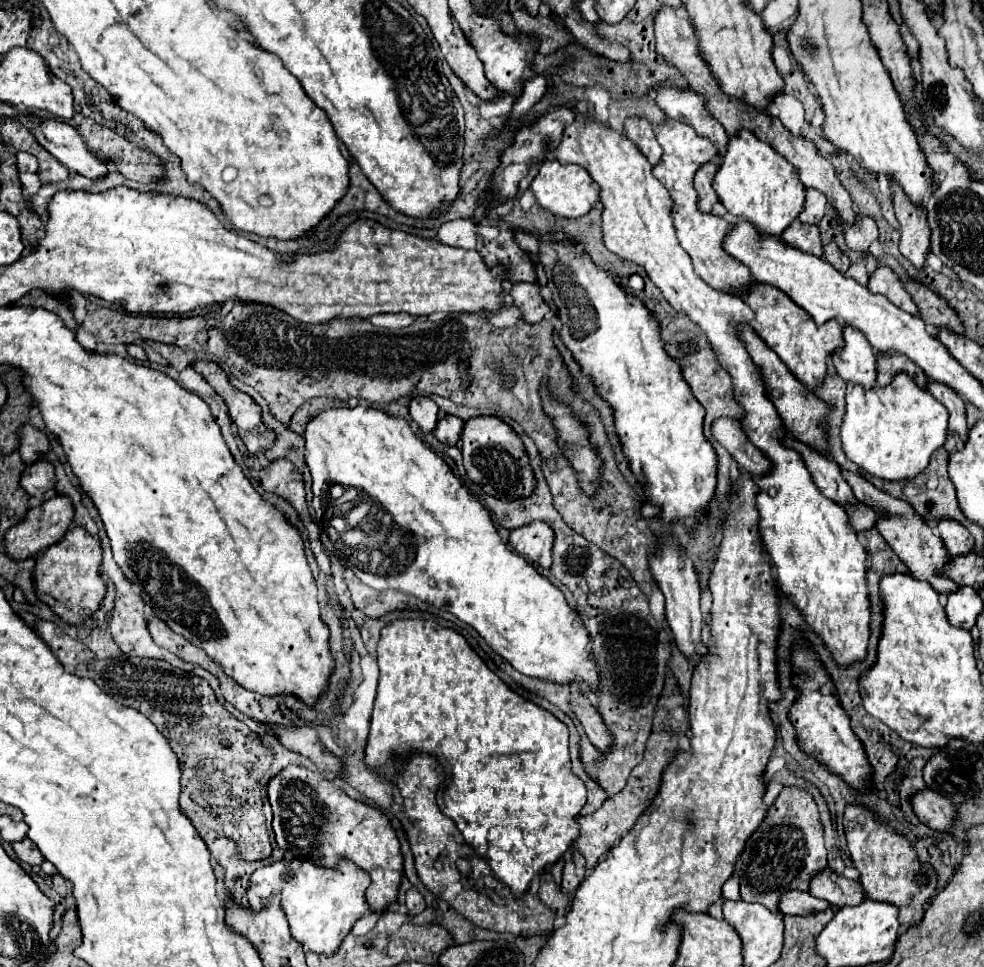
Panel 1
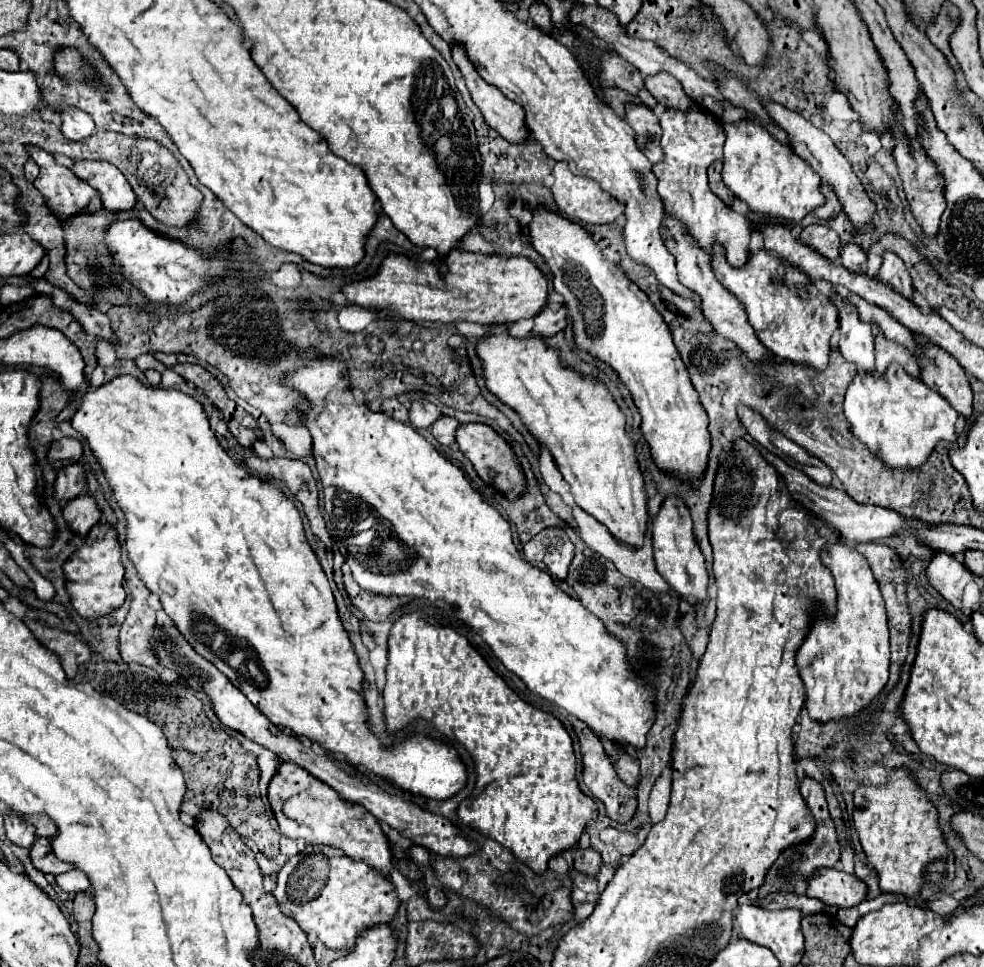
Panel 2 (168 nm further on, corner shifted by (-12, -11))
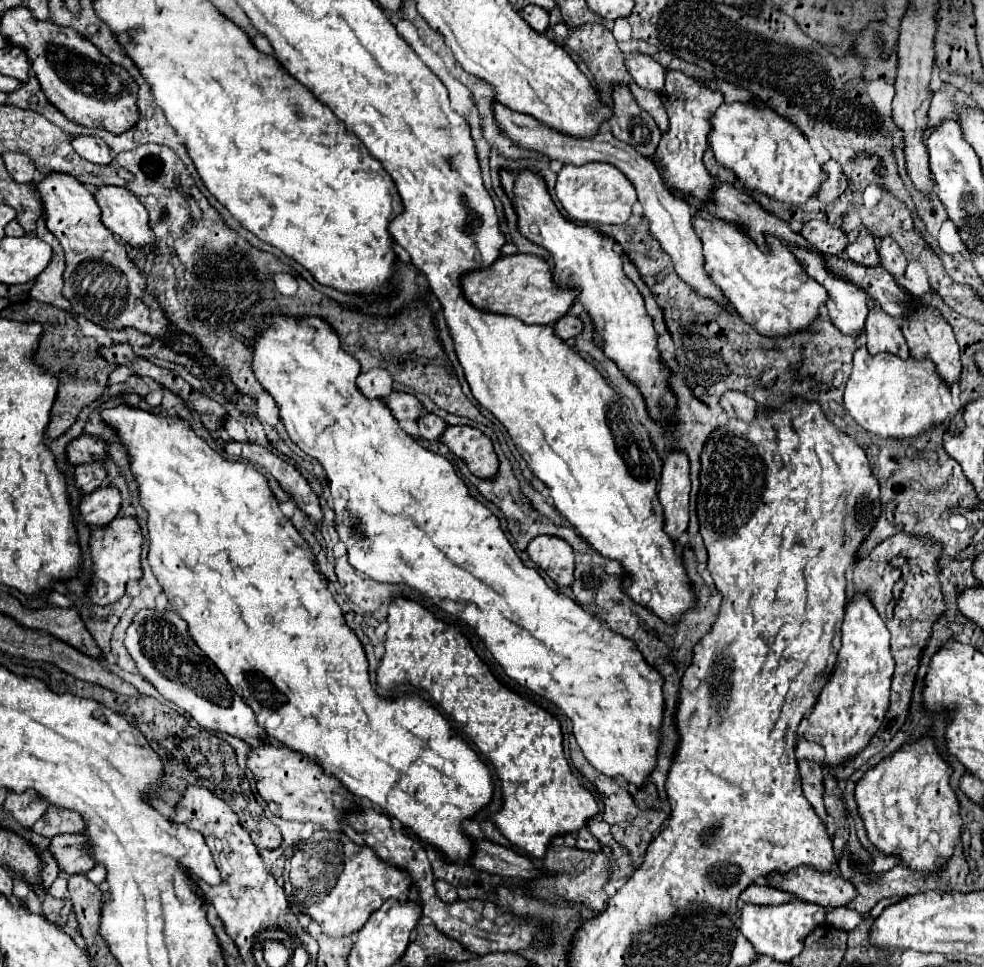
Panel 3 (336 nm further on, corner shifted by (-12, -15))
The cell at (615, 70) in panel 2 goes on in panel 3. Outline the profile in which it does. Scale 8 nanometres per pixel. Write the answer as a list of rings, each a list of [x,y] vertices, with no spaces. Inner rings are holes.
[[[632,81],[628,83],[628,87],[630,87],[630,91],[634,93],[638,105],[640,105],[646,113],[650,113],[650,115],[654,117],[654,121],[658,123],[658,127],[660,127],[662,131],[666,131],[666,127],[668,127],[668,117],[666,117],[666,111],[664,111],[664,107],[662,107],[660,95],[654,93],[654,91],[638,89],[636,83],[632,83]]]

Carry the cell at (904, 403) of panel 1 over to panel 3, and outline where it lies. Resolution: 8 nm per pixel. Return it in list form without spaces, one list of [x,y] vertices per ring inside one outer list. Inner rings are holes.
[[[862,345],[854,353],[854,369],[844,389],[844,407],[850,417],[868,433],[878,437],[914,439],[934,425],[950,423],[958,409],[952,403],[950,387],[936,375],[928,361],[902,361],[890,353],[870,355]]]

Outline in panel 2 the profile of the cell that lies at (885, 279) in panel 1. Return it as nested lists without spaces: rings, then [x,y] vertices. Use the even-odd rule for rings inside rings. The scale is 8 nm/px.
[[[886,251],[882,255],[882,265],[880,265],[880,271],[878,271],[878,279],[888,283],[894,291],[898,291],[900,295],[904,295],[906,299],[912,299],[912,281],[910,281],[910,275],[904,267],[904,261],[892,253],[892,251]]]

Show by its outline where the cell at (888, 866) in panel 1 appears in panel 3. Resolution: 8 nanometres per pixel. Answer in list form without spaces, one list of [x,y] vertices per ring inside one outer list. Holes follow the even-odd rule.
[[[922,739],[912,745],[900,747],[888,761],[880,761],[856,783],[856,805],[866,827],[870,843],[884,855],[898,857],[908,869],[918,873],[940,873],[948,865],[960,835],[962,819],[958,815],[958,801],[954,791],[948,785],[950,765],[942,761],[932,739]]]

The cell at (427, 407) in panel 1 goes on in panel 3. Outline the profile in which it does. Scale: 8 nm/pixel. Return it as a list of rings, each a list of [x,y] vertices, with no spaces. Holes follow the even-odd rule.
[[[394,391],[388,399],[386,399],[386,405],[390,407],[392,415],[398,419],[398,421],[404,421],[404,419],[410,419],[410,421],[418,421],[418,417],[422,415],[422,403],[410,395],[410,393],[402,393],[402,391]]]

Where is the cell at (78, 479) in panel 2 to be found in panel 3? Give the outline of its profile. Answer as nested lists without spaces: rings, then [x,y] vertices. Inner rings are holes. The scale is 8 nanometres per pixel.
[[[96,461],[92,465],[76,467],[76,471],[74,471],[74,487],[82,495],[88,495],[88,493],[96,491],[98,487],[102,487],[104,479],[106,479],[106,471],[104,471],[102,461]]]

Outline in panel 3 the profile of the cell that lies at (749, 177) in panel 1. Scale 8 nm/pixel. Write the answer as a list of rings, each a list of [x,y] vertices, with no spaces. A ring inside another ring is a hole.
[[[746,103],[720,105],[712,119],[710,147],[716,161],[730,169],[746,187],[788,205],[804,205],[822,187],[826,173],[814,157],[808,139],[770,107]]]

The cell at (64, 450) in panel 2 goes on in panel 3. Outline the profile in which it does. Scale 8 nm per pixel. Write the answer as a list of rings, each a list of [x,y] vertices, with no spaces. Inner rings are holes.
[[[80,435],[72,443],[68,443],[66,457],[68,457],[68,463],[74,467],[84,465],[84,463],[94,463],[106,457],[106,445],[94,437]]]

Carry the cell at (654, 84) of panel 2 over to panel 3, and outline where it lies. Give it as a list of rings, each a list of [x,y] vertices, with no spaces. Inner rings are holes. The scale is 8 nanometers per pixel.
[[[628,55],[626,57],[626,67],[634,79],[634,83],[642,89],[660,93],[664,87],[664,75],[666,69],[656,63],[652,57],[648,55]]]

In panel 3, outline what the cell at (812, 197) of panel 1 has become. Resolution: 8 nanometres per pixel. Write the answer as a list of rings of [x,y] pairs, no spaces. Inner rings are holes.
[[[828,161],[828,163],[824,165],[824,171],[826,171],[828,179],[826,179],[824,185],[820,187],[818,199],[820,199],[822,203],[826,203],[826,205],[832,205],[832,203],[836,203],[838,197],[846,191],[848,179],[846,179],[846,175],[842,173],[842,169],[840,169],[840,165],[838,165],[836,161]]]

